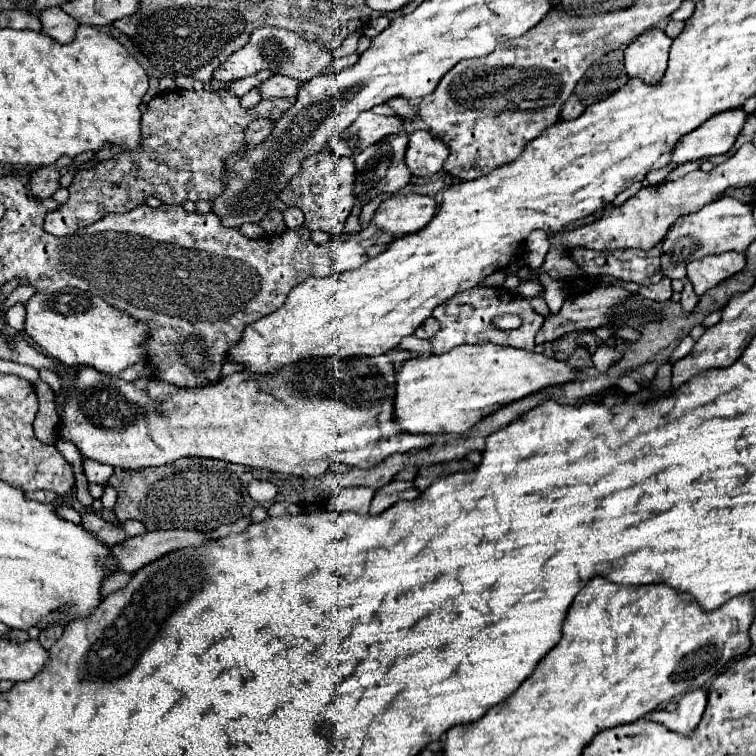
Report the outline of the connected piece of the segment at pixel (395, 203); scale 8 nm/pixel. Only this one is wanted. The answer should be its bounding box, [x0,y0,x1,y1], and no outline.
[372,195,436,237]

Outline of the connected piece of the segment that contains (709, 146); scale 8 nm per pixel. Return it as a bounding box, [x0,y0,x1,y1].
[668,109,746,167]

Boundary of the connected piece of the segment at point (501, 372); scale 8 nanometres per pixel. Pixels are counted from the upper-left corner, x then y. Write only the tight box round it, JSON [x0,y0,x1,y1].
[394,345,574,433]

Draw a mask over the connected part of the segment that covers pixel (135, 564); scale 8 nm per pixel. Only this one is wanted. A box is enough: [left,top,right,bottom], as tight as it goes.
[110,529,206,573]

